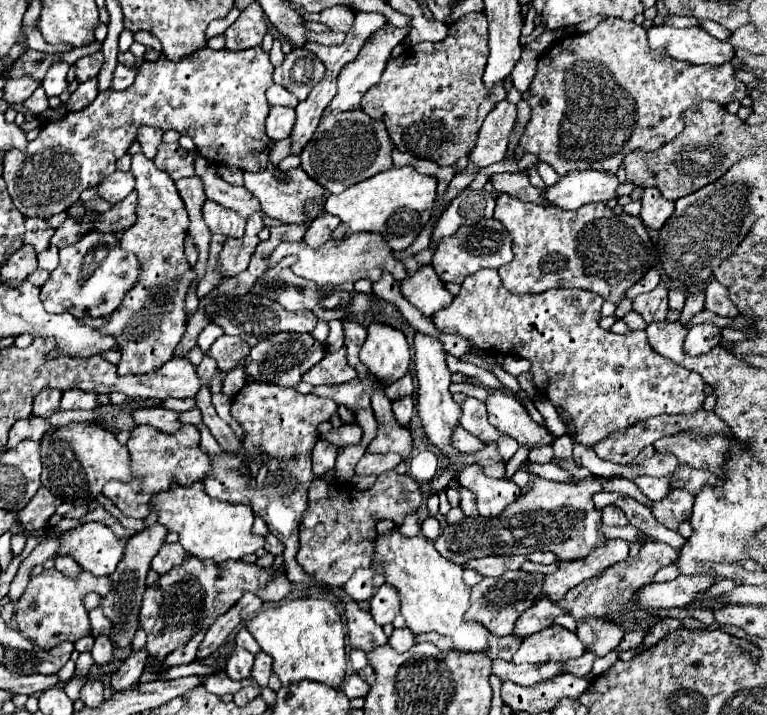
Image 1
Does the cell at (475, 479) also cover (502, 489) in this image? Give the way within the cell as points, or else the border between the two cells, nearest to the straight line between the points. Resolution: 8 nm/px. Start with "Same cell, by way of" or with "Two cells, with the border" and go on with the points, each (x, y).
Same cell, by way of (489, 482)

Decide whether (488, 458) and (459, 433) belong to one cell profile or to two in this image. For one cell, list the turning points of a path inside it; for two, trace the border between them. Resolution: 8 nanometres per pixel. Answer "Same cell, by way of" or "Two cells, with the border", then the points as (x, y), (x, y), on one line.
Two cells, with the border (465, 454), (478, 454), (478, 452), (481, 452), (484, 449), (485, 443)

